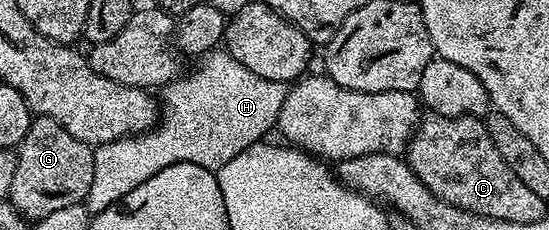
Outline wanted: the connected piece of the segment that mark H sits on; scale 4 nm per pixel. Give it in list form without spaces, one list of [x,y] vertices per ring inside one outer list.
[[[224,49],[208,52],[197,63],[200,64],[193,71],[188,71],[185,75],[183,72],[171,83],[164,84],[164,103],[162,99],[162,110],[152,130],[99,144],[93,150],[94,181],[90,184],[90,193],[86,200],[89,212],[104,211],[110,205],[119,203],[122,197],[126,197],[126,193],[130,193],[130,189],[138,189],[138,185],[142,185],[142,181],[150,181],[154,173],[162,173],[166,165],[193,163],[217,172],[222,165],[226,165],[226,161],[230,161],[230,157],[238,157],[242,149],[261,142],[267,136],[264,134],[277,126],[279,111],[289,93],[289,88],[285,84],[266,81],[266,77],[250,73],[250,69],[242,65],[242,61],[234,61],[234,57]]]

